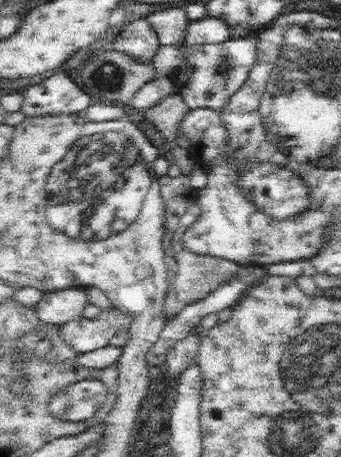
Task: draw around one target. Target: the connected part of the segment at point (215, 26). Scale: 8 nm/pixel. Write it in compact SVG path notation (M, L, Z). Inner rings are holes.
M208 17L202 20L192 21L188 29L188 37L185 42L190 44L218 44L218 42L227 42L233 39L232 29L225 20Z

